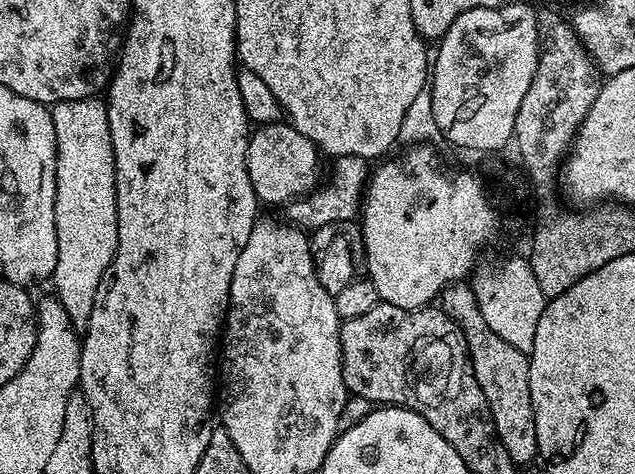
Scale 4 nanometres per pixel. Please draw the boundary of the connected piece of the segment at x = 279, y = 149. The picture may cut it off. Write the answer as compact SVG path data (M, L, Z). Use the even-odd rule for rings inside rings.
M288 122L264 124L255 127L250 134L250 145L246 155L248 178L252 178L252 190L256 190L263 205L280 204L286 206L297 197L313 192L320 184L318 175L322 172L323 157L318 147L300 130Z

